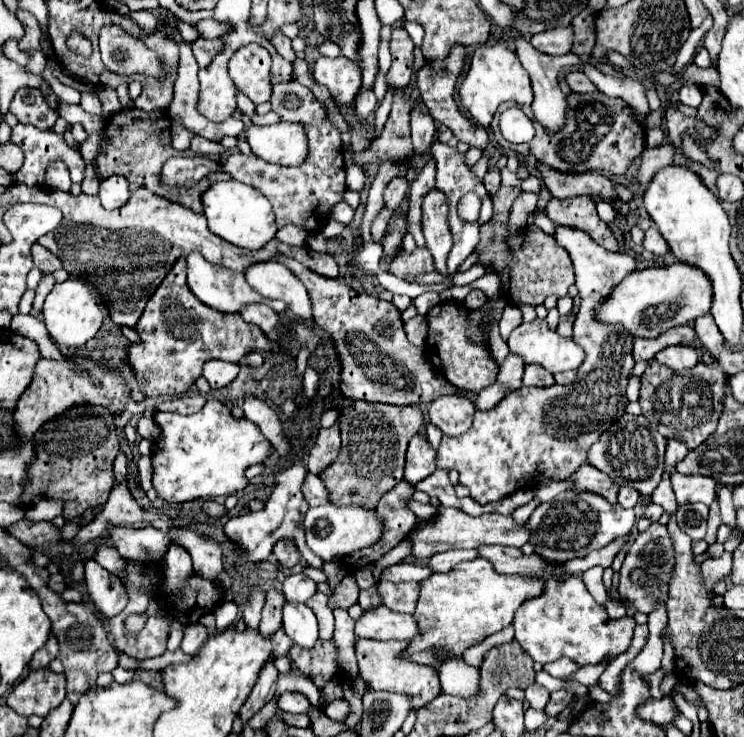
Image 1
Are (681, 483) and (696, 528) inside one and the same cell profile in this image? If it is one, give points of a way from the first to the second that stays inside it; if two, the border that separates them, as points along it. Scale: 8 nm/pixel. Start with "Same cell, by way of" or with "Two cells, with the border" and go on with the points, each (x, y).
Two cells, with the border (677, 506), (689, 505), (692, 503), (704, 503), (704, 505), (709, 506)

